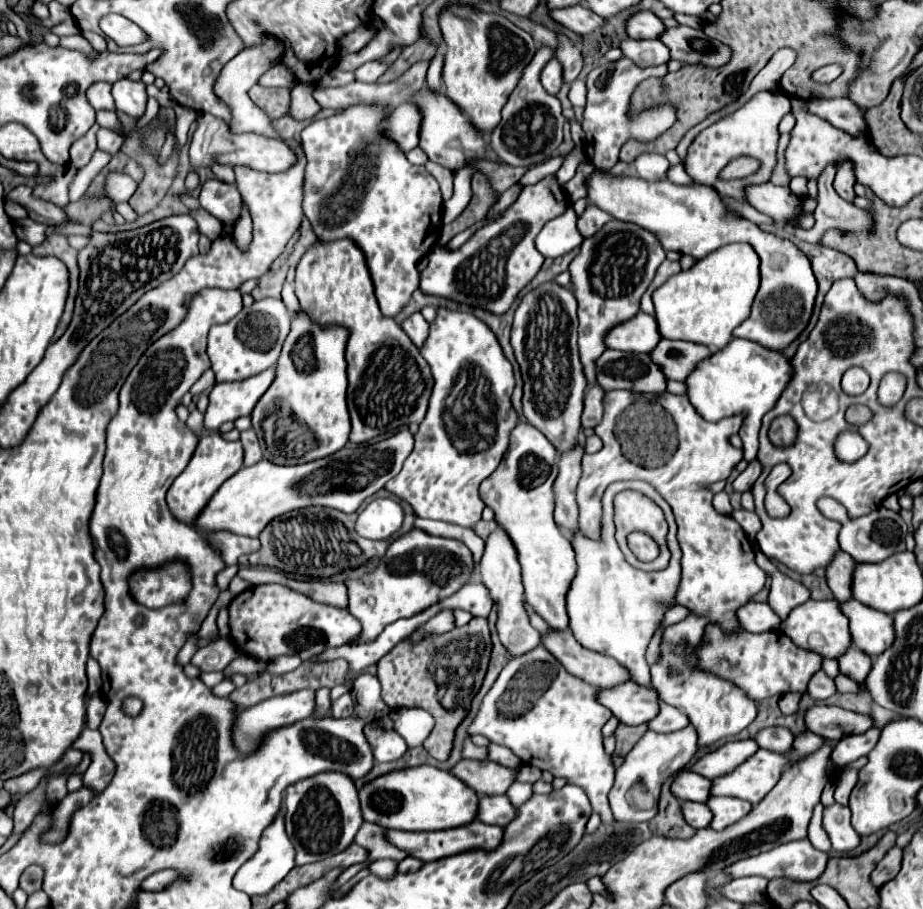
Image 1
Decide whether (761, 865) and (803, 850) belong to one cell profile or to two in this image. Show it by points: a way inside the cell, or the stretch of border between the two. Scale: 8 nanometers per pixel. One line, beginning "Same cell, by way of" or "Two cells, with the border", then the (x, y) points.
Same cell, by way of (782, 854)

